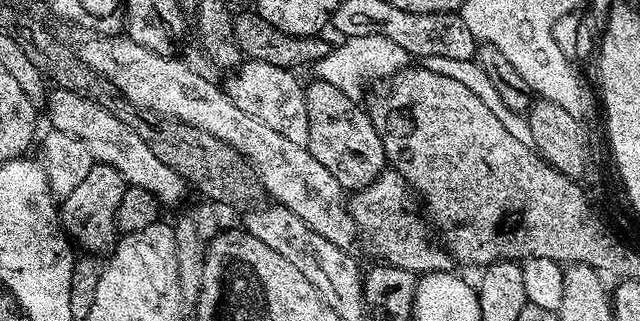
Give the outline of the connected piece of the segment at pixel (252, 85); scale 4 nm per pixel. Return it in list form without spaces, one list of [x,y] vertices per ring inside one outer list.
[[[244,61],[227,76],[226,94],[238,109],[242,109],[242,113],[250,113],[250,117],[262,121],[262,125],[270,125],[270,129],[282,133],[289,144],[304,145],[308,141],[304,87],[292,74],[286,67],[266,65],[262,61]]]

